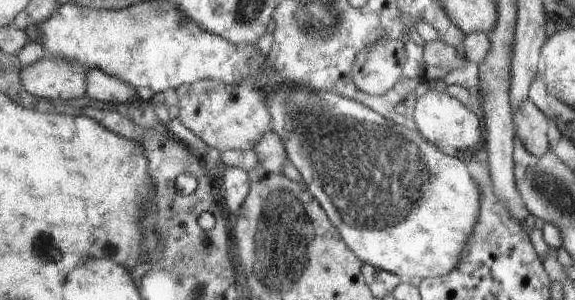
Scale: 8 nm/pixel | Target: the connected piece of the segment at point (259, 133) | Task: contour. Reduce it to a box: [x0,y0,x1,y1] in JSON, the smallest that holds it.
[176,78,271,153]

